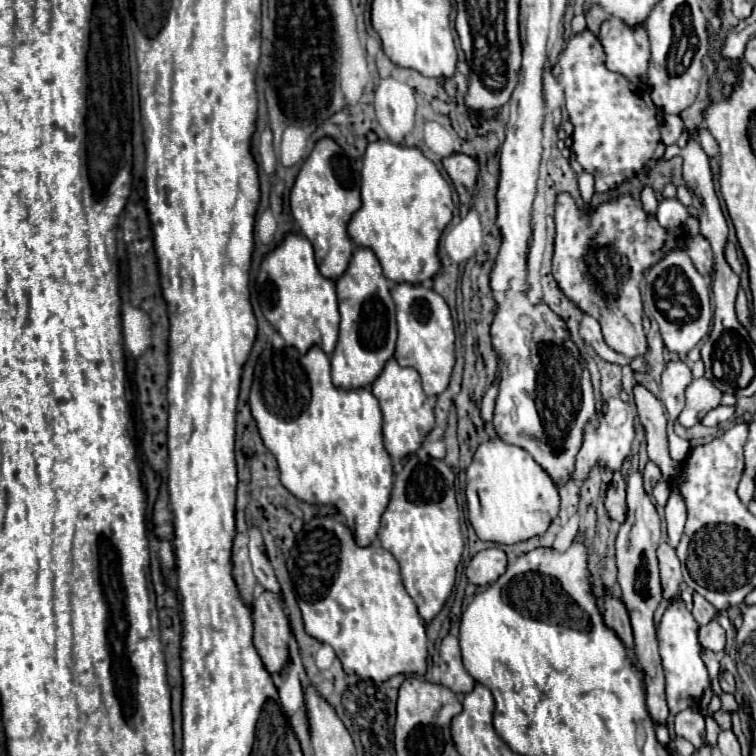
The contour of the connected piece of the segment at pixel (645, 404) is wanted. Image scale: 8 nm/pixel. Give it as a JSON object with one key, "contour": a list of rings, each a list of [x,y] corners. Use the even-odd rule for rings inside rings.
{"contour":[[[643,384],[633,386],[633,398],[635,398],[635,404],[637,404],[639,420],[645,428],[649,460],[655,462],[661,468],[663,478],[667,482],[671,482],[679,472],[679,462],[671,460],[671,456],[669,456],[665,408],[663,408],[661,400],[655,398]]]}

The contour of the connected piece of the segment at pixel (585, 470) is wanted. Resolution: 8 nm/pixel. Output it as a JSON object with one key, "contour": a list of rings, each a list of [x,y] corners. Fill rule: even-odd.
{"contour":[[[621,398],[607,400],[607,410],[593,420],[589,420],[585,432],[583,432],[583,446],[577,452],[575,458],[575,470],[571,474],[571,480],[585,480],[591,472],[591,468],[601,466],[609,470],[621,470],[623,460],[631,454],[631,442],[633,442],[633,410],[627,402]]]}

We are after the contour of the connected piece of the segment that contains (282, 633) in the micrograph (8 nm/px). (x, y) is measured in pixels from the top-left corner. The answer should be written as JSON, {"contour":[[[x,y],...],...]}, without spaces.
{"contour":[[[269,590],[253,600],[253,628],[253,644],[265,668],[281,672],[289,660],[289,626],[279,598]]]}

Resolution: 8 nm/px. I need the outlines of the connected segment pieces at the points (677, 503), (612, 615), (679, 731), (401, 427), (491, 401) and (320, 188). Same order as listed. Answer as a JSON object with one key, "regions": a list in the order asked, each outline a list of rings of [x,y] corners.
{"regions":[[[[677,490],[671,492],[669,502],[665,506],[665,520],[667,520],[667,534],[669,534],[669,544],[673,548],[677,548],[681,534],[683,534],[683,526],[685,526],[685,518],[687,518],[687,510],[683,504],[683,498],[679,496]]],[[[603,588],[605,596],[603,596],[603,616],[605,616],[605,624],[615,630],[615,634],[623,640],[623,644],[627,648],[633,648],[633,632],[631,632],[631,624],[629,624],[629,614],[625,604],[613,596],[611,590]]],[[[697,708],[679,712],[674,718],[674,730],[678,737],[689,740],[695,748],[701,748],[705,744],[705,720]]],[[[391,358],[381,376],[373,382],[371,392],[381,404],[383,412],[383,436],[385,436],[385,450],[389,452],[391,458],[405,458],[409,454],[415,454],[425,440],[425,436],[435,428],[435,418],[433,418],[433,408],[427,402],[427,396],[421,388],[421,378],[417,370],[413,368],[403,368],[397,364],[395,358]]],[[[495,378],[495,382],[489,386],[489,390],[483,396],[481,416],[483,416],[485,422],[491,422],[491,418],[493,418],[493,408],[495,408],[495,398],[497,398],[497,386],[499,386],[499,378]]],[[[319,140],[309,158],[305,160],[291,190],[291,212],[295,222],[299,224],[299,230],[315,248],[319,272],[329,280],[337,280],[347,270],[353,254],[353,242],[347,234],[347,224],[359,208],[359,174],[353,168],[353,162],[335,140]]]]}

